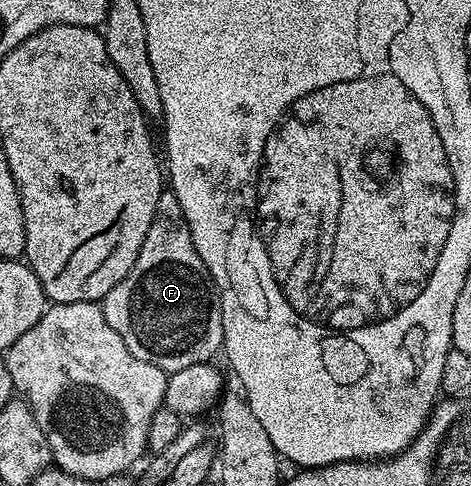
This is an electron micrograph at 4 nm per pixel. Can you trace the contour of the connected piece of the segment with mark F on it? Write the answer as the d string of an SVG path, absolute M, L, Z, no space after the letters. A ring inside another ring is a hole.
M165 189L161 197L157 197L155 220L153 225L149 225L149 233L145 233L145 241L141 245L141 253L137 253L137 261L133 261L133 269L129 269L124 279L109 289L101 306L105 321L109 321L113 333L117 333L117 337L129 345L129 353L149 365L157 365L163 371L170 373L194 363L210 363L216 358L215 354L220 354L223 326L219 290L211 280L209 269L205 269L205 261L201 261L197 253L197 245L193 245L177 193Z

